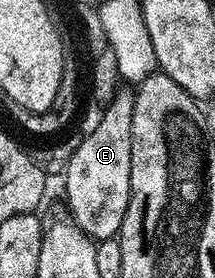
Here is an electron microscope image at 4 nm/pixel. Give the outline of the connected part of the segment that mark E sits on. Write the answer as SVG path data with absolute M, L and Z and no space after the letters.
M118 93L106 105L102 112L102 119L93 122L93 131L86 133L82 144L71 156L63 173L65 180L65 198L69 201L68 217L74 226L88 238L100 240L103 238L117 238L123 216L127 212L129 193L131 192L131 120L133 119L133 94Z

